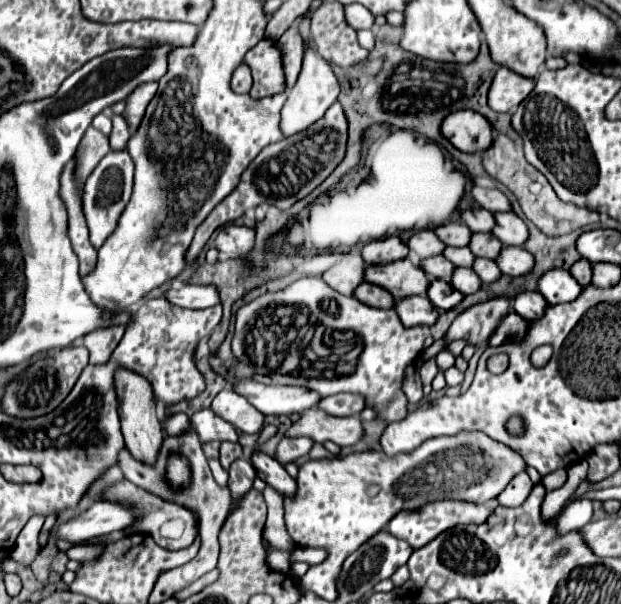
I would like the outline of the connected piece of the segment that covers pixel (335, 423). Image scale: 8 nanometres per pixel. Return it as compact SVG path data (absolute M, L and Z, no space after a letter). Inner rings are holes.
M320 408L304 410L300 420L286 432L286 436L308 436L320 444L330 440L338 446L352 446L362 438L362 434L362 424L356 416L338 418Z

